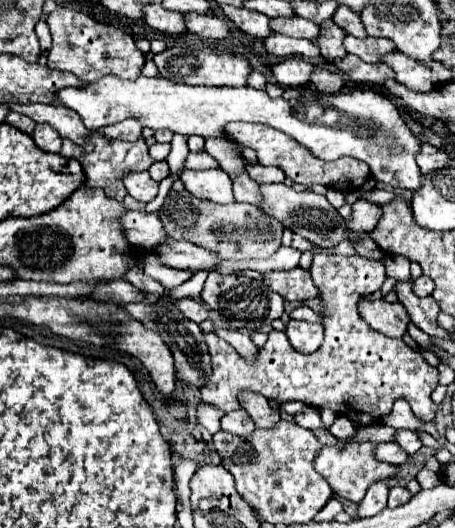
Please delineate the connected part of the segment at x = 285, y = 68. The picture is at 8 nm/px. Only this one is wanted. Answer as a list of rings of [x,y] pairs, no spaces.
[[[286,58],[272,66],[272,74],[276,76],[278,84],[284,88],[294,88],[294,86],[304,86],[310,80],[314,64],[304,60],[304,58]]]

